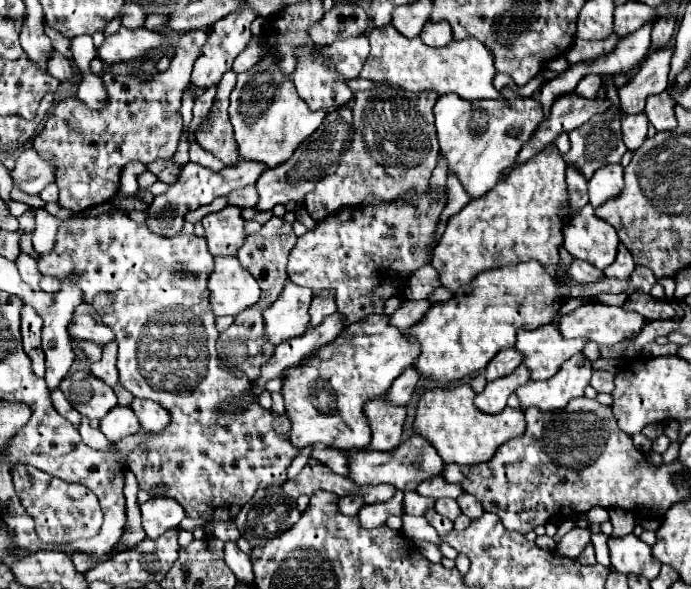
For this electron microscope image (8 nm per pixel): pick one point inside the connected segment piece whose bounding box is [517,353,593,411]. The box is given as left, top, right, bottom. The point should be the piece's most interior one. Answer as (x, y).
(573, 377)

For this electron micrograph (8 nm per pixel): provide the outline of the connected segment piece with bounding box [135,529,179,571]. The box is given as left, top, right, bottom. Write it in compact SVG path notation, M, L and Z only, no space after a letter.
M169 529L167 533L163 533L161 537L157 537L155 541L145 537L143 541L139 541L135 547L141 551L141 553L151 553L155 555L157 563L159 563L159 571L169 571L173 561L177 559L177 553L179 553L179 543L177 543L177 535L179 535L179 529Z

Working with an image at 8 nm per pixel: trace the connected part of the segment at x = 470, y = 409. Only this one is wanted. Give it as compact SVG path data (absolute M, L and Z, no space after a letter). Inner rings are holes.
M465 383L447 389L439 389L439 387L429 389L419 399L413 431L425 437L437 449L437 453L445 463L475 465L489 461L499 445L525 431L525 419L521 409L505 407L497 415L489 415L473 405L473 397L475 397L473 389Z

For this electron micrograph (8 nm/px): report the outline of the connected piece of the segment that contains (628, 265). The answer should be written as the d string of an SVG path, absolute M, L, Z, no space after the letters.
M621 243L619 249L617 249L615 263L609 265L609 269L605 269L603 273L607 277L619 277L619 279L623 279L623 277L629 277L633 273L633 269L635 269L635 261L633 261L629 249L625 249L625 245Z

